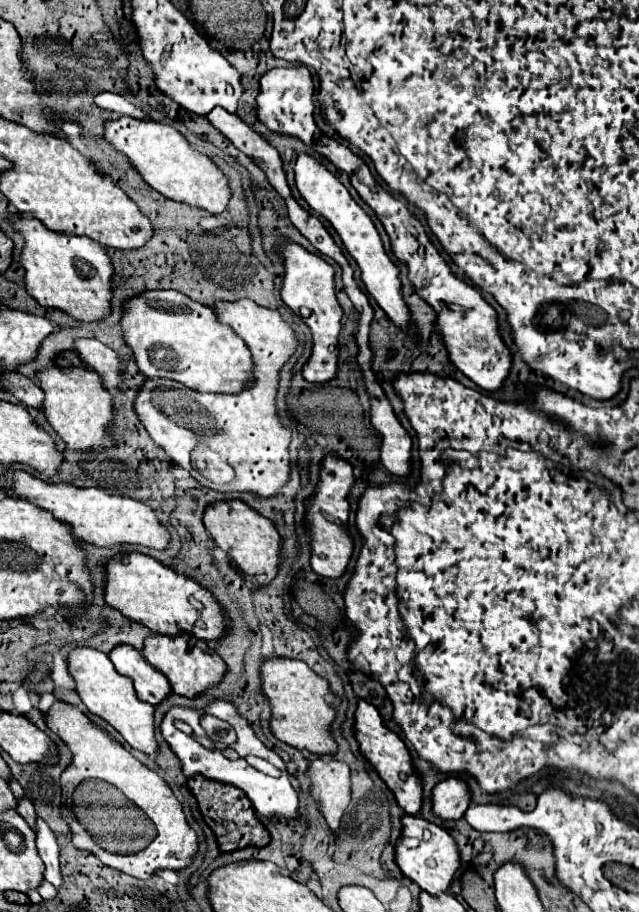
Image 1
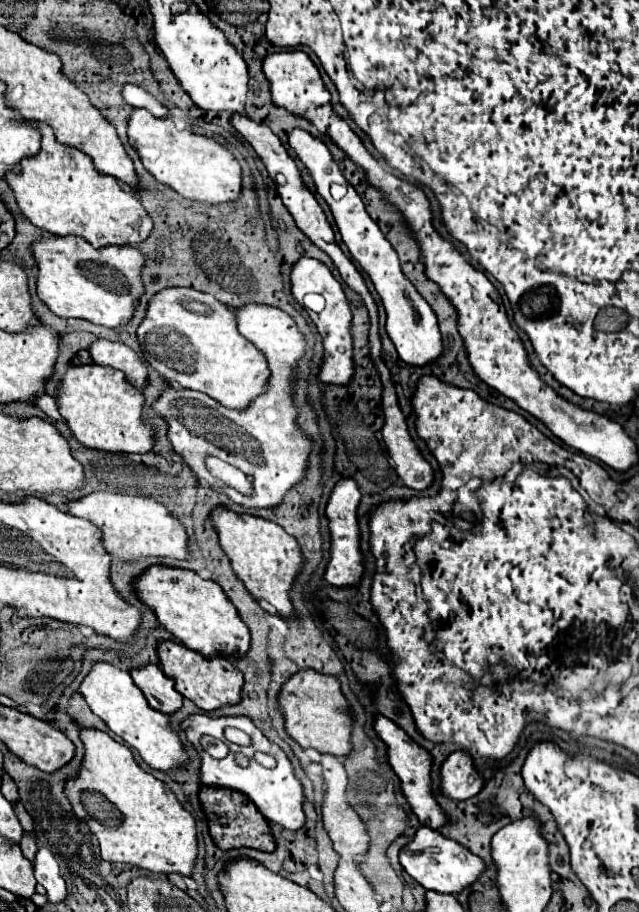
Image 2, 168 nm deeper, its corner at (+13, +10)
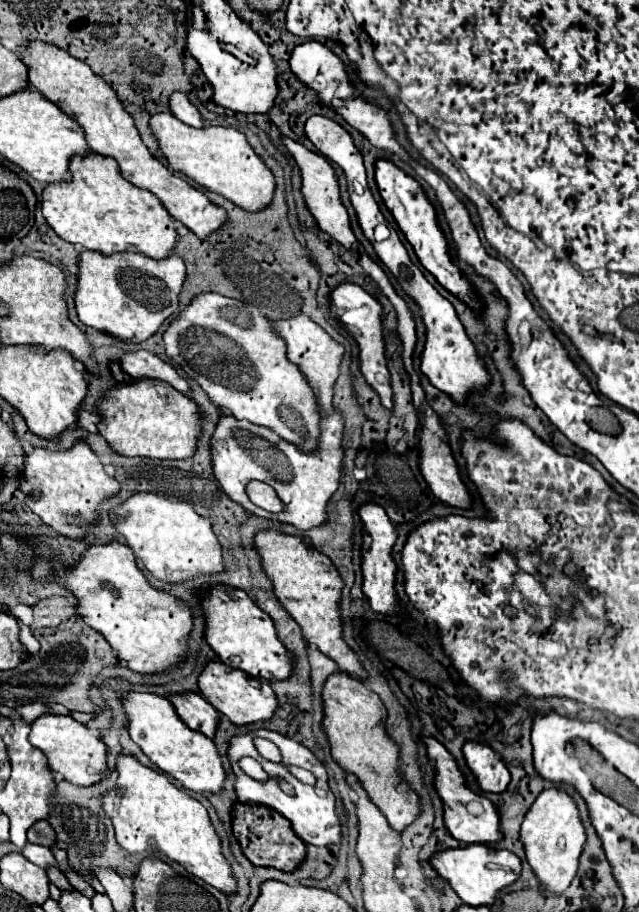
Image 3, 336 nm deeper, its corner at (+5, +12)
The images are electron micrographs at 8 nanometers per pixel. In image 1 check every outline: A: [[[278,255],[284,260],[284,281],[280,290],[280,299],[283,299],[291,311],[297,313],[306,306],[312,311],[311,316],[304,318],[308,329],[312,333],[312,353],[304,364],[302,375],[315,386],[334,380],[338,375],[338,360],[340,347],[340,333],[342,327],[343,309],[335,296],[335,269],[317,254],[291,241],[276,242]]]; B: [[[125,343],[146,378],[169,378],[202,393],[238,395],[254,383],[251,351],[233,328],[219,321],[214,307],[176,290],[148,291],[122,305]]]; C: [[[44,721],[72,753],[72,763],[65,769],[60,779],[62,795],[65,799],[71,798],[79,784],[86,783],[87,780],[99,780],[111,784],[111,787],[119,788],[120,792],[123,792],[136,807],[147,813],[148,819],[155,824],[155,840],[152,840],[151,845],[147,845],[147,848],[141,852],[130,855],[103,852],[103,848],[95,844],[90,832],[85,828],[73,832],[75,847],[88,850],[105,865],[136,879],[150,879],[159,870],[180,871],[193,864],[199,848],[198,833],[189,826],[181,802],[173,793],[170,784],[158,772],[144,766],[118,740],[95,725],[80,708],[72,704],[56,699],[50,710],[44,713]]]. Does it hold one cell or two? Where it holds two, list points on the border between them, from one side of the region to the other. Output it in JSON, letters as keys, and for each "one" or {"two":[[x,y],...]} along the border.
{"A":"one","B":"one","C":"one"}

